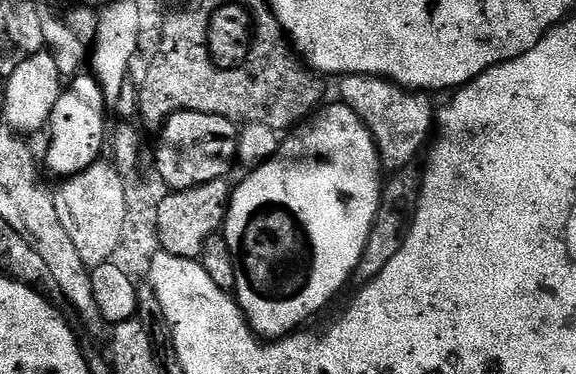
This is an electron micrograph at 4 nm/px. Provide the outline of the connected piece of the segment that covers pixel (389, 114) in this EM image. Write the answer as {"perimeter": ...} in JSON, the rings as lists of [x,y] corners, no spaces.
{"perimeter":[[[345,75],[338,83],[338,98],[349,105],[349,109],[353,109],[369,129],[379,150],[380,164],[391,173],[402,167],[412,166],[419,150],[428,146],[429,136],[437,119],[436,104],[431,104],[432,96],[409,91],[406,87],[399,87],[396,83],[372,75]]]}

